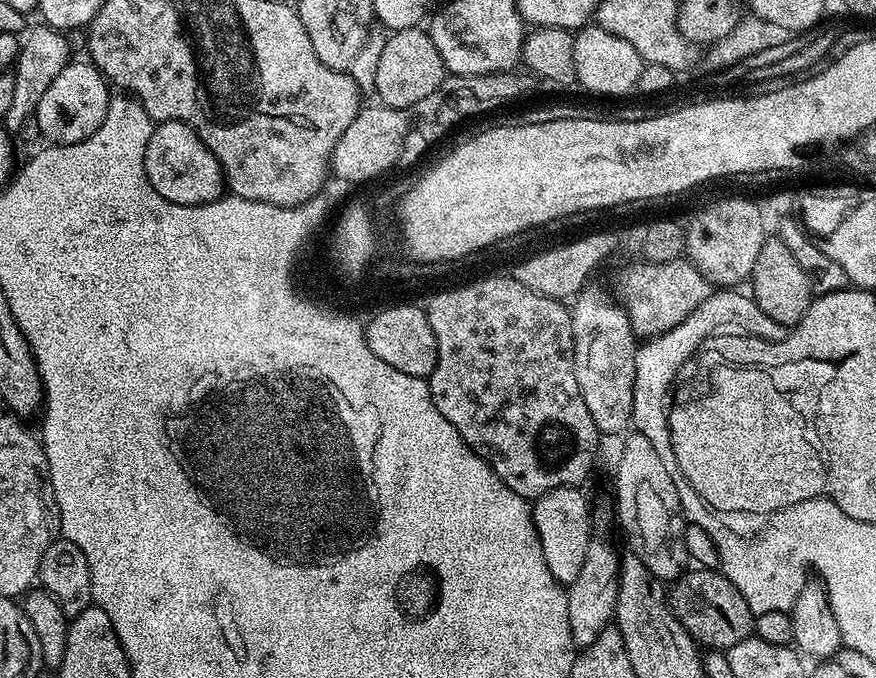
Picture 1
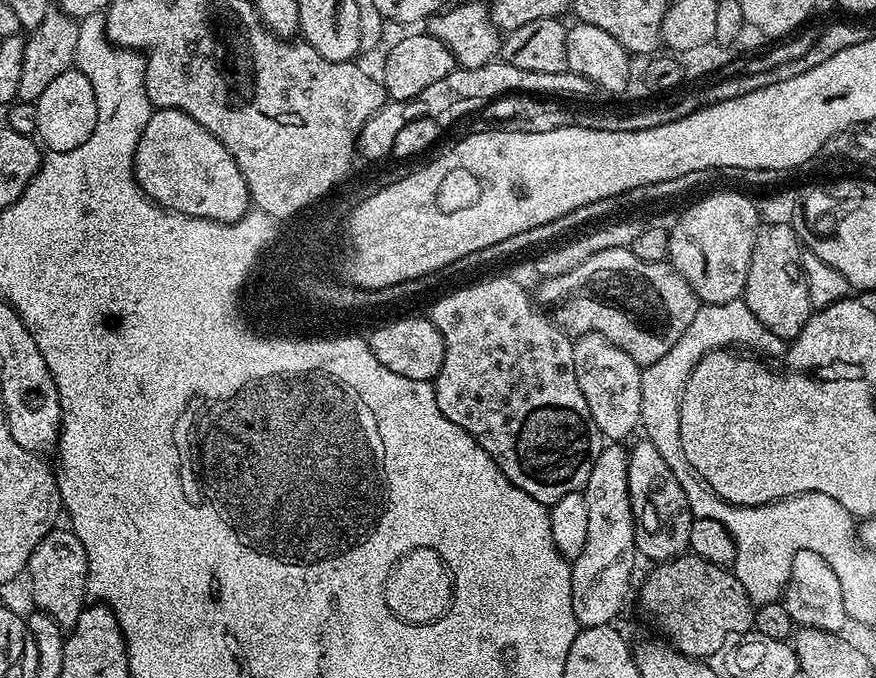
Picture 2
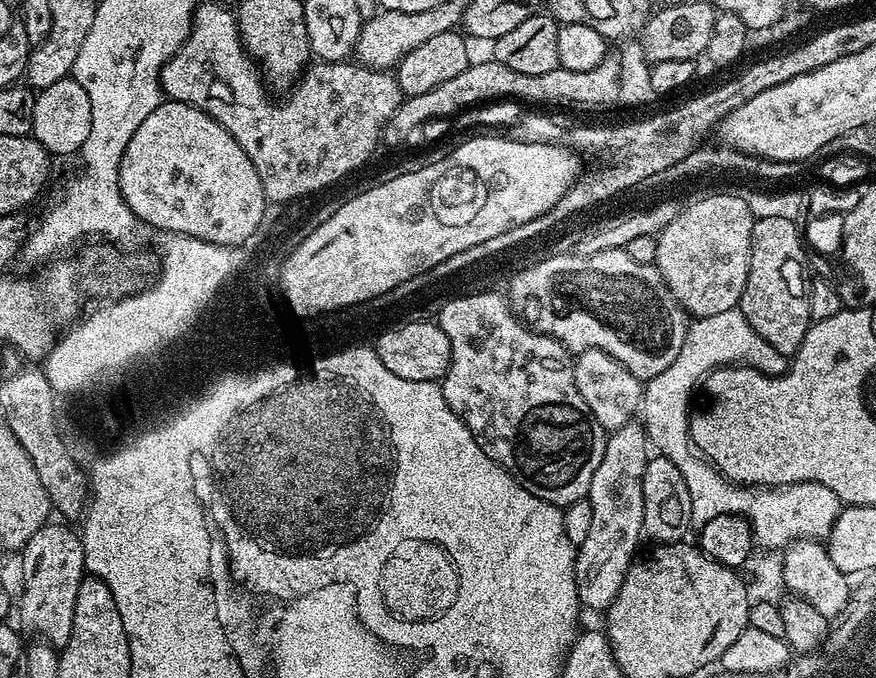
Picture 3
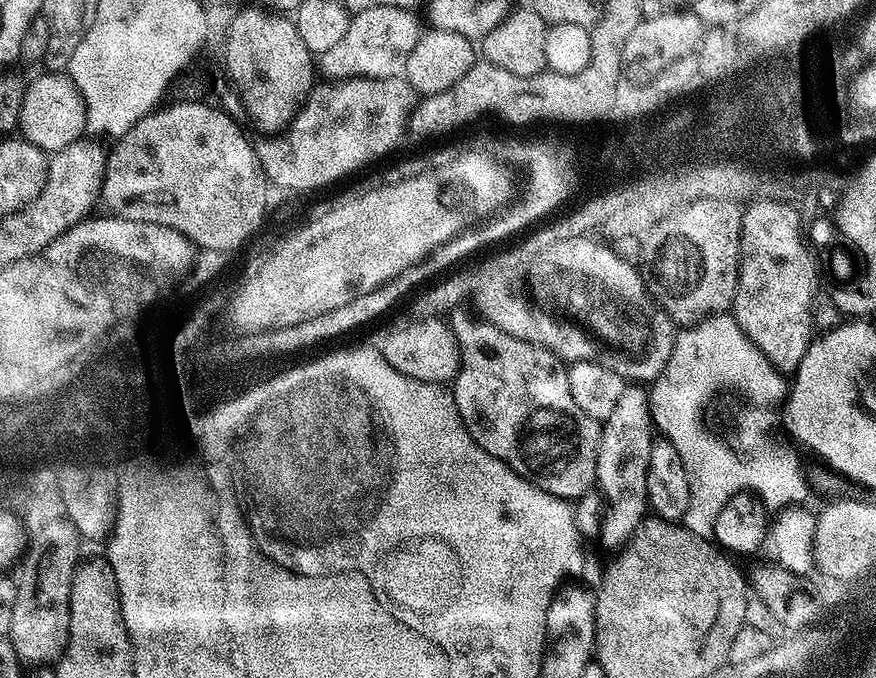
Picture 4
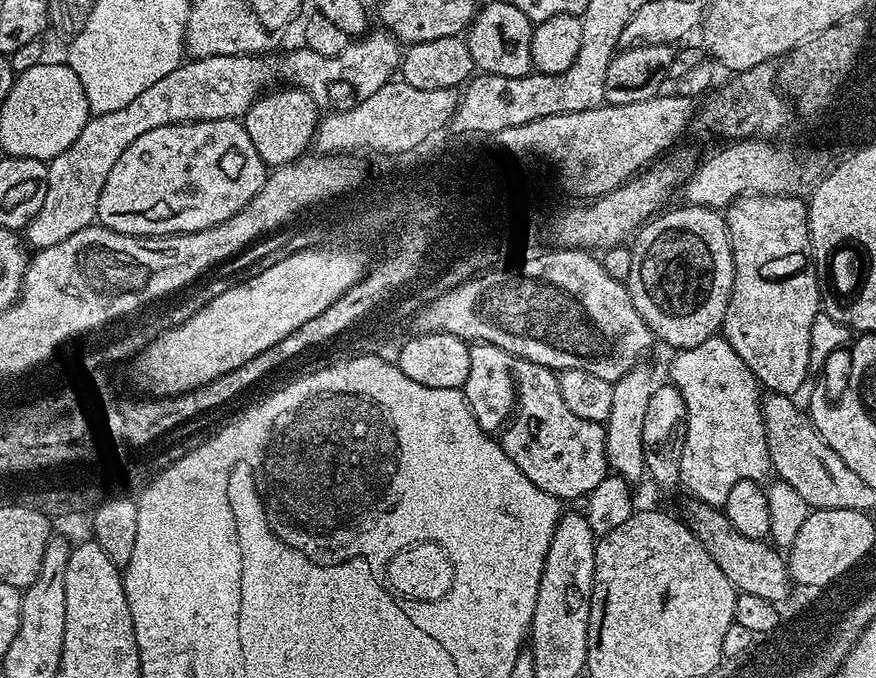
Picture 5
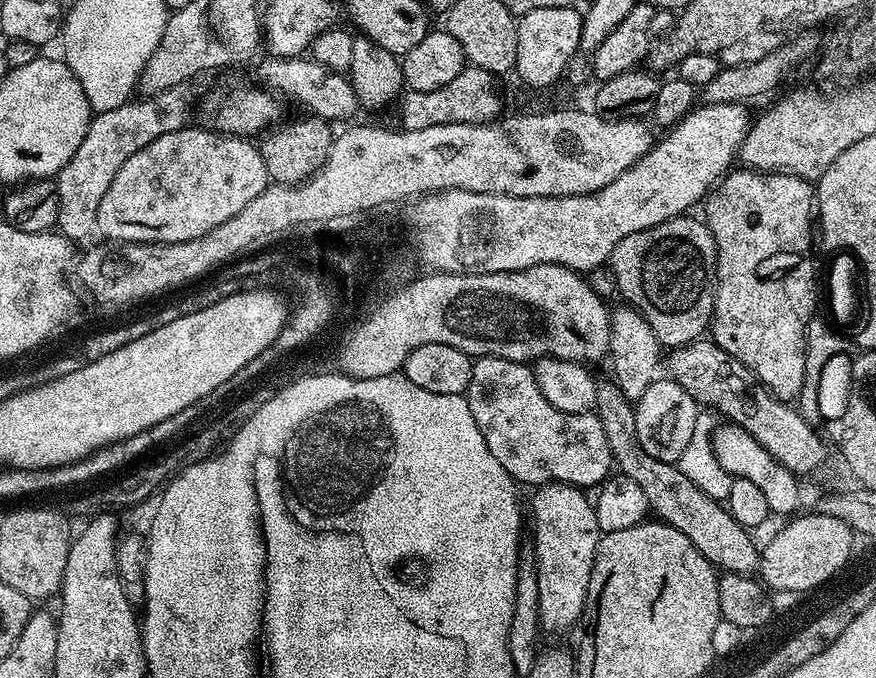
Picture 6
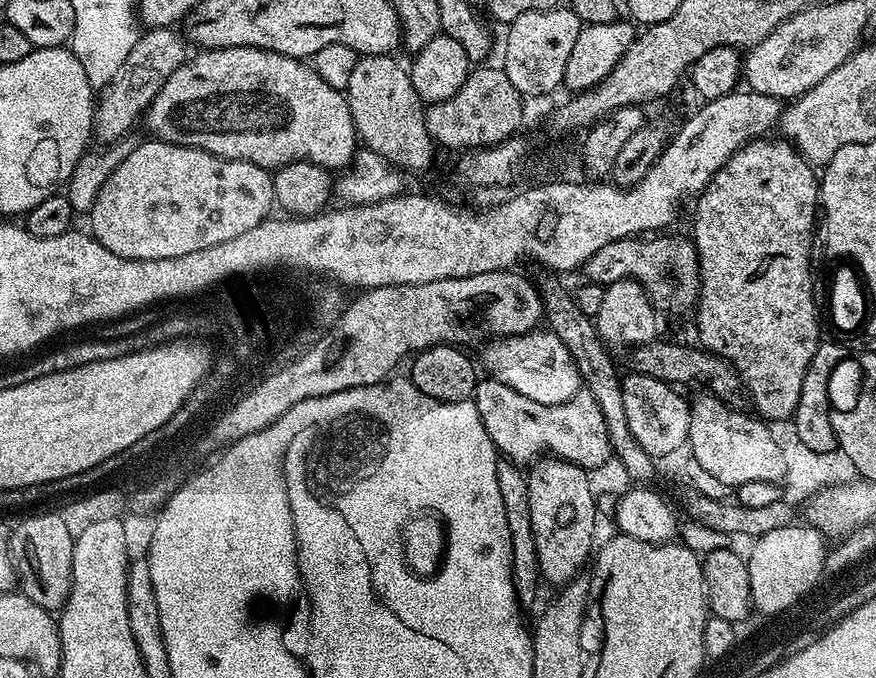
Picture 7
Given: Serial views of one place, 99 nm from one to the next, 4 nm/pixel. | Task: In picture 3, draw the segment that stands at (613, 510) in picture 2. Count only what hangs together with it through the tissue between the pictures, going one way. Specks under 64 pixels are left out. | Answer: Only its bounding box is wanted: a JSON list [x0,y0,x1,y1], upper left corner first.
[576,422,650,610]

